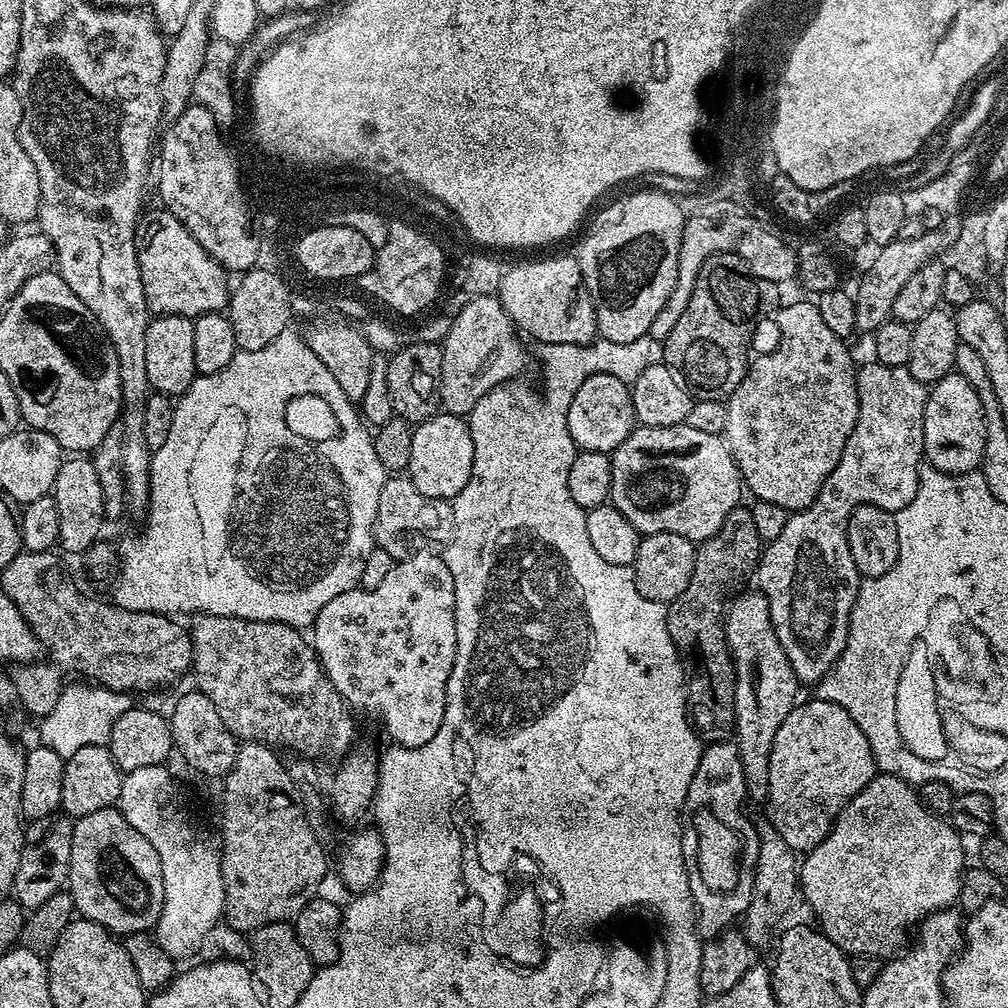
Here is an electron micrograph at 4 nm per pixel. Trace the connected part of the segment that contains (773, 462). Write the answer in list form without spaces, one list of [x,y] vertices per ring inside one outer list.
[[[811,299],[786,304],[784,313],[776,320],[780,331],[776,349],[757,360],[755,357],[740,385],[727,397],[722,435],[740,468],[743,487],[747,491],[749,488],[756,500],[774,502],[774,506],[782,506],[791,514],[812,505],[818,490],[822,490],[822,482],[838,466],[860,407],[856,385],[858,368],[852,365],[852,356],[844,345],[847,344],[845,337],[826,327],[822,314],[818,314],[818,306]]]

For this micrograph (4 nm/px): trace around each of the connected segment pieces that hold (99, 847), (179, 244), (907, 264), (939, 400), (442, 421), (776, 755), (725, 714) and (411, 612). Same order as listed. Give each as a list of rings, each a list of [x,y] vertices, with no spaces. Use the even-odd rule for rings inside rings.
[[[115,807],[94,810],[94,814],[86,814],[73,823],[66,891],[71,894],[76,912],[83,919],[98,922],[117,937],[127,938],[136,932],[151,933],[163,906],[162,865],[158,853]]]
[[[155,206],[143,213],[136,221],[136,253],[138,254],[138,270],[142,274],[142,290],[146,294],[149,313],[158,316],[187,316],[195,318],[211,312],[224,312],[228,307],[230,295],[229,273],[198,242],[186,226],[174,214],[170,214],[163,206]]]
[[[925,232],[918,234],[914,238],[899,238],[890,241],[888,244],[879,245],[876,257],[868,264],[868,269],[864,272],[864,277],[860,280],[860,285],[854,288],[856,301],[854,302],[854,318],[856,327],[862,333],[871,333],[879,324],[884,324],[892,313],[894,298],[898,298],[898,293],[906,282],[910,282],[910,277],[918,274],[922,266],[932,260],[932,252],[940,248],[944,240],[940,236],[927,236]]]
[[[960,372],[946,373],[928,388],[924,407],[924,460],[939,472],[949,472],[952,476],[977,471],[984,463],[984,447],[988,441],[984,415],[986,409],[978,390]]]
[[[441,411],[429,420],[415,425],[410,442],[410,462],[406,473],[409,480],[418,486],[426,498],[438,498],[449,502],[455,500],[457,494],[470,482],[474,466],[474,440],[470,438],[470,430],[465,417],[452,416]]]
[[[813,698],[797,703],[796,707],[786,714],[786,722],[778,726],[778,734],[774,734],[774,746],[770,750],[770,782],[766,805],[772,813],[772,825],[782,834],[782,842],[790,846],[798,854],[806,854],[832,828],[832,822],[840,811],[857,796],[862,789],[878,774],[876,759],[870,750],[870,742],[866,742],[866,734],[858,730],[858,722],[829,700]]]
[[[737,506],[726,514],[726,522],[722,522],[718,534],[699,541],[690,586],[667,605],[668,633],[684,666],[690,723],[708,742],[727,741],[736,726],[736,668],[724,633],[724,613],[730,594],[741,587],[739,584],[747,576],[749,579],[755,573],[761,551],[762,541],[754,526],[751,507]]]
[[[428,550],[432,552],[416,552],[413,556],[408,556],[405,560],[397,559],[393,563],[390,574],[386,574],[386,578],[382,578],[382,582],[378,582],[378,586],[373,588],[361,588],[359,586],[351,588],[348,592],[343,592],[334,597],[330,602],[326,602],[326,606],[322,606],[322,610],[316,615],[316,620],[312,624],[310,629],[310,644],[316,647],[316,656],[320,659],[323,675],[328,676],[330,681],[337,687],[338,694],[341,695],[342,699],[351,706],[353,709],[358,710],[361,708],[364,712],[369,712],[372,716],[377,716],[378,719],[384,723],[384,728],[388,731],[389,741],[395,742],[399,747],[402,748],[417,748],[418,746],[426,746],[426,742],[430,742],[430,738],[434,738],[434,734],[438,734],[438,730],[442,726],[442,718],[444,717],[444,707],[446,706],[446,686],[448,685],[448,679],[450,678],[450,670],[454,666],[454,654],[456,653],[456,599],[454,598],[454,578],[450,578],[450,566],[446,566],[443,555],[436,550]]]

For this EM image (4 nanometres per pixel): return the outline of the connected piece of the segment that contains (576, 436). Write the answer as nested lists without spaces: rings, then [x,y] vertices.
[[[594,374],[578,386],[578,394],[570,402],[568,433],[577,449],[586,452],[611,452],[637,427],[636,411],[632,405],[632,390],[610,374]]]

